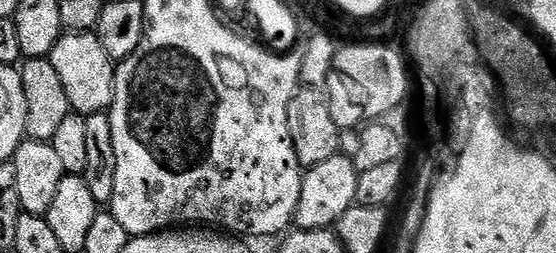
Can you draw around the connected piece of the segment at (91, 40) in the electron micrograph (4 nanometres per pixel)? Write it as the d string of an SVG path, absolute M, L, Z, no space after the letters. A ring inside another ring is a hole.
M91 31L61 34L50 58L54 70L62 80L62 85L66 89L66 97L75 114L87 117L107 112L111 108L116 67L114 60L106 53L106 49L102 49L102 41L98 41L96 34Z

